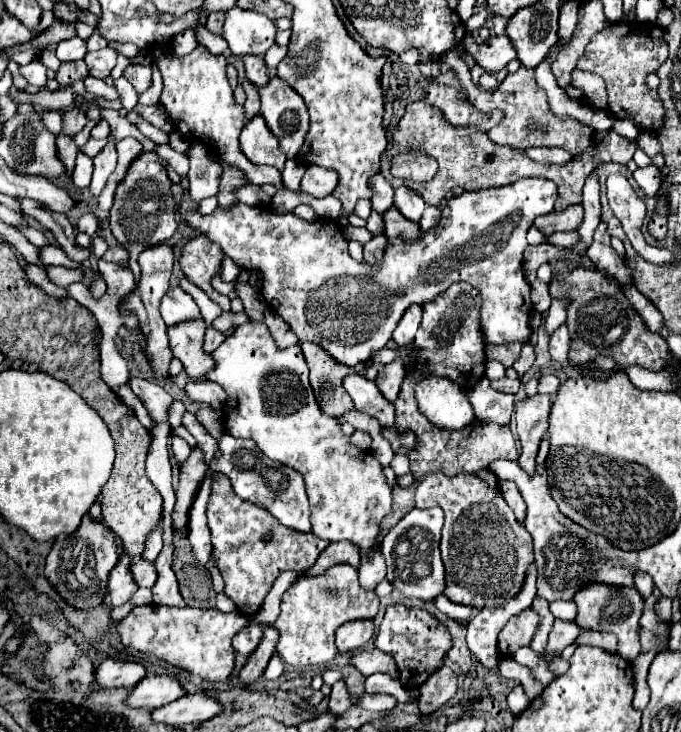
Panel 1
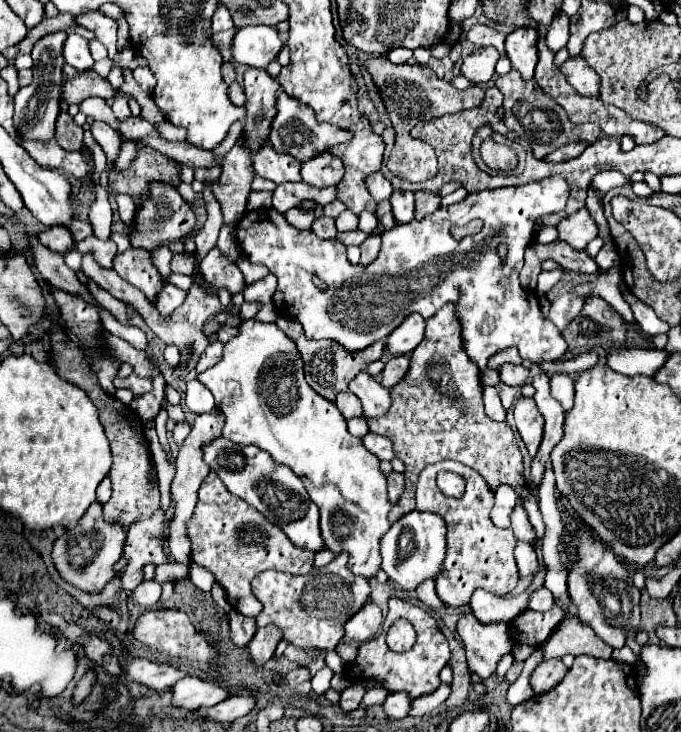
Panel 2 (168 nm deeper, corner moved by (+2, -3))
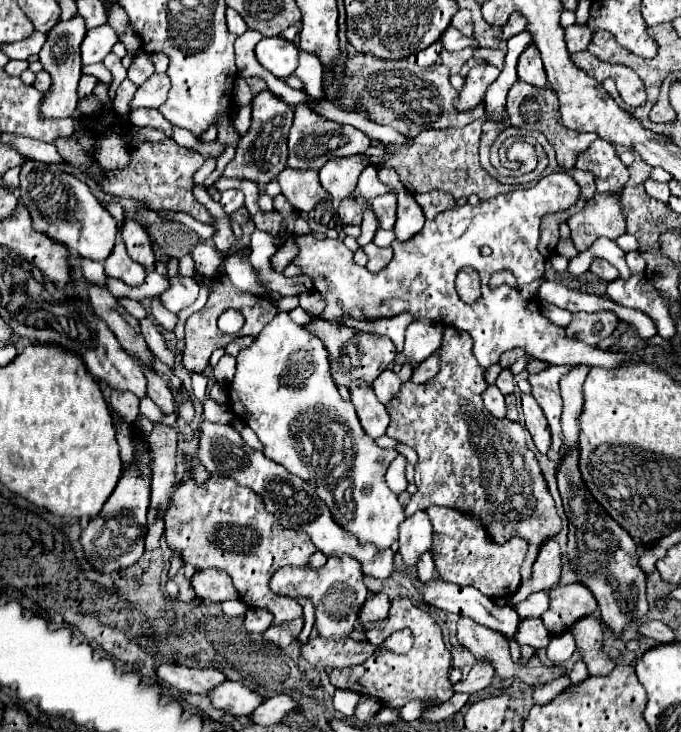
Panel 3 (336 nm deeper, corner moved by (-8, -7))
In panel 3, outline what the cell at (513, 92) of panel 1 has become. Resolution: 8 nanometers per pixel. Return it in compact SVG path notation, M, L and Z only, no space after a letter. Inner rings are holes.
M516 82L510 92L508 92L508 104L506 104L508 112L510 112L510 122L512 126L516 128L528 128L528 130L538 130L542 132L548 142L554 146L556 150L556 160L558 164L564 168L564 170L570 170L574 168L576 164L576 156L582 154L598 136L594 134L588 134L588 132L574 132L570 128L566 128L558 116L558 110L560 110L560 104L558 104L558 96L554 90L550 88L534 88L526 82Z

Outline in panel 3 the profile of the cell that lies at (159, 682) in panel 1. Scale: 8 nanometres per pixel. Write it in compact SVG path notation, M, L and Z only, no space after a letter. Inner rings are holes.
M228 680L226 684L220 684L218 688L214 688L214 692L212 692L212 704L216 708L230 712L232 716L248 716L262 702L264 702L264 698L260 694L252 692L250 688L242 686L240 682Z

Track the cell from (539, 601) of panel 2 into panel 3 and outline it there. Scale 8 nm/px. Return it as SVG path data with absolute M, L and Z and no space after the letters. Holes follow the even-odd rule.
M536 592L530 594L526 600L518 602L514 606L514 610L522 616L522 618L540 618L544 608L548 608L548 594L546 592Z

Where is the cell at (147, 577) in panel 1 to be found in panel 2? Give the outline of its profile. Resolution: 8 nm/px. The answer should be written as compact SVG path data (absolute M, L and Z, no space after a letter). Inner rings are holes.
M168 562L162 566L156 566L154 572L154 582L176 582L180 578L184 578L188 574L188 564L176 564L176 562Z

